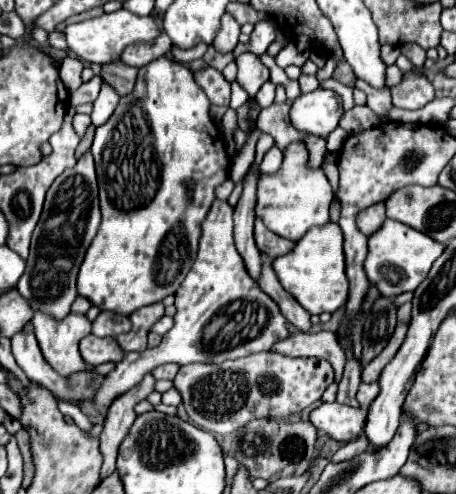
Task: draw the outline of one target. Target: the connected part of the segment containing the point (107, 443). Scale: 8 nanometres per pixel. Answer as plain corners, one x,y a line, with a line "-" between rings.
146,374
138,386
134,386
130,392
116,398
114,404
110,406
108,418
104,422
104,430
100,434
100,454
104,458
102,478
110,476
116,470
118,446
124,440
124,436
128,434
128,428
132,426
132,422
136,420
134,404
144,400
152,390
154,390
154,378
152,378
152,374

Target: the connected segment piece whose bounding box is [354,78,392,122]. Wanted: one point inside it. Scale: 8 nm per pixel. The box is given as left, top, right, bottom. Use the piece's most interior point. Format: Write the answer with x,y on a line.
379,100

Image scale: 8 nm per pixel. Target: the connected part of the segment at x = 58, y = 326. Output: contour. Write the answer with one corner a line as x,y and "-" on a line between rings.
36,312
32,326
44,360
60,376
68,378
90,368
78,352
78,342
90,334
90,322
86,316
70,314
62,322
56,322
50,316

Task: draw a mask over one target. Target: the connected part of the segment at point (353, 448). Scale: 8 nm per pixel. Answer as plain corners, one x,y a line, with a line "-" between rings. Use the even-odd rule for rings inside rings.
362,434
358,440
348,442
346,446
342,446
342,448
340,448
340,450
332,456
332,462
340,462
340,460
350,460
350,458
356,458
356,456
360,456
366,448
368,448
368,440
366,440
366,436

